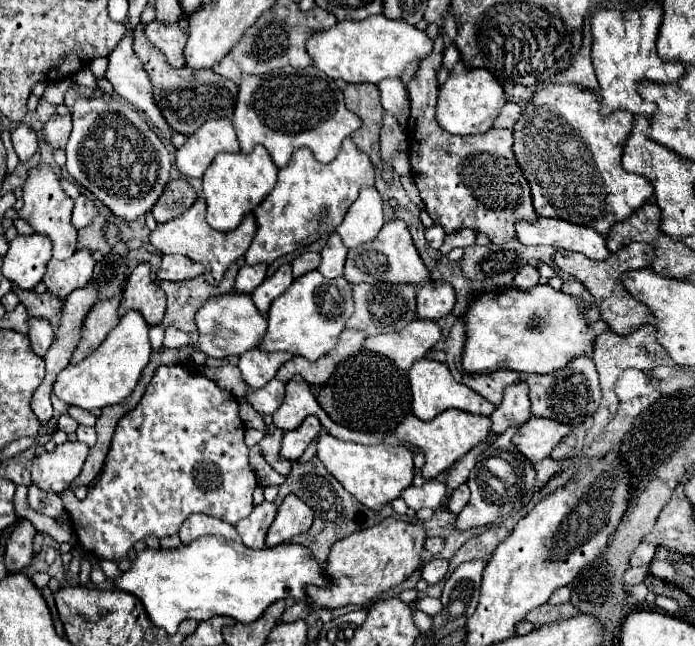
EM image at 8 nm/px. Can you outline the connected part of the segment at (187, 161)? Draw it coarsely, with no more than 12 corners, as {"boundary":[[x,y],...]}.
{"boundary":[[209,119],[177,149],[185,177],[201,177],[221,151],[239,151],[229,119]]}

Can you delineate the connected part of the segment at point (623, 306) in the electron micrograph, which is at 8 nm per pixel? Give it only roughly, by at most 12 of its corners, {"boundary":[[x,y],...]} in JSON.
{"boundary":[[647,243],[623,245],[605,261],[559,251],[553,261],[595,297],[615,333],[651,313],[623,289],[625,271],[649,267]]}

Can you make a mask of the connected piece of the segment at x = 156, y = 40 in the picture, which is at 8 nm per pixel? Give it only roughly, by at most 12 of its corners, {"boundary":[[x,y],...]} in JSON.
{"boundary":[[147,23],[147,39],[173,67],[185,65],[189,31],[179,23]]}

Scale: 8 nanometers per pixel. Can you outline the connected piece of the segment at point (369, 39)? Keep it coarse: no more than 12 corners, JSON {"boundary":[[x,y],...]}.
{"boundary":[[385,15],[307,39],[331,79],[379,83],[427,57],[433,41]]}

